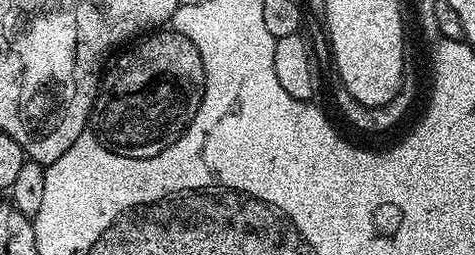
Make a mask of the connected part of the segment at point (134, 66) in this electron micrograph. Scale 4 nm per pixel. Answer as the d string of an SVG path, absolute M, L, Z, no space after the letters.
M155 31L144 36L135 43L140 45L132 44L123 51L128 53L120 52L120 57L114 58L115 66L113 61L110 68L102 74L99 93L91 111L90 122L94 132L115 152L129 158L151 158L171 145L187 128L197 107L201 107L203 102L205 67L201 63L197 47L193 47L193 43L185 35L174 31L163 32L167 31Z

